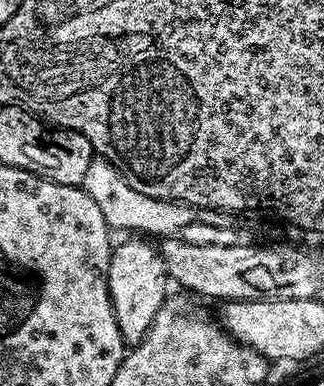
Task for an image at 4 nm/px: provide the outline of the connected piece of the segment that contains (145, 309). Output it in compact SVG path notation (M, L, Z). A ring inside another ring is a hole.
M143 237L124 239L127 240L111 252L107 284L113 313L117 317L117 329L121 329L124 344L134 345L143 340L145 333L149 333L153 317L157 317L157 309L161 309L169 294L169 280L158 246L154 242Z

